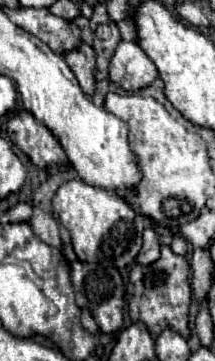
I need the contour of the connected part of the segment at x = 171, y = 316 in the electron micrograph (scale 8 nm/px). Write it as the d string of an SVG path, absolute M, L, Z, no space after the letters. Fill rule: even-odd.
M161 246L161 258L151 266L135 264L129 282L127 282L127 308L131 320L145 322L149 334L157 338L163 328L171 328L181 336L189 336L189 304L191 304L191 286L189 286L189 264L183 256L171 252L169 246Z

